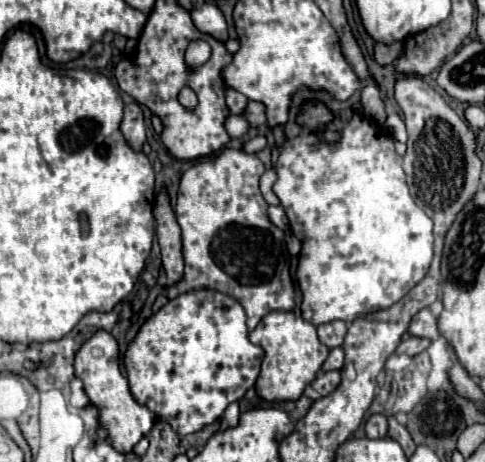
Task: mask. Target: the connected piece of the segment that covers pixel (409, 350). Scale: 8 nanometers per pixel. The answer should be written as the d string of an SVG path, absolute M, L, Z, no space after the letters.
M409 337L409 339L405 339L405 341L401 341L401 343L399 343L399 347L395 349L395 353L397 353L397 355L405 353L405 355L413 357L413 355L417 355L417 353L425 351L425 349L429 347L429 343L431 343L429 339L421 339L421 337Z

